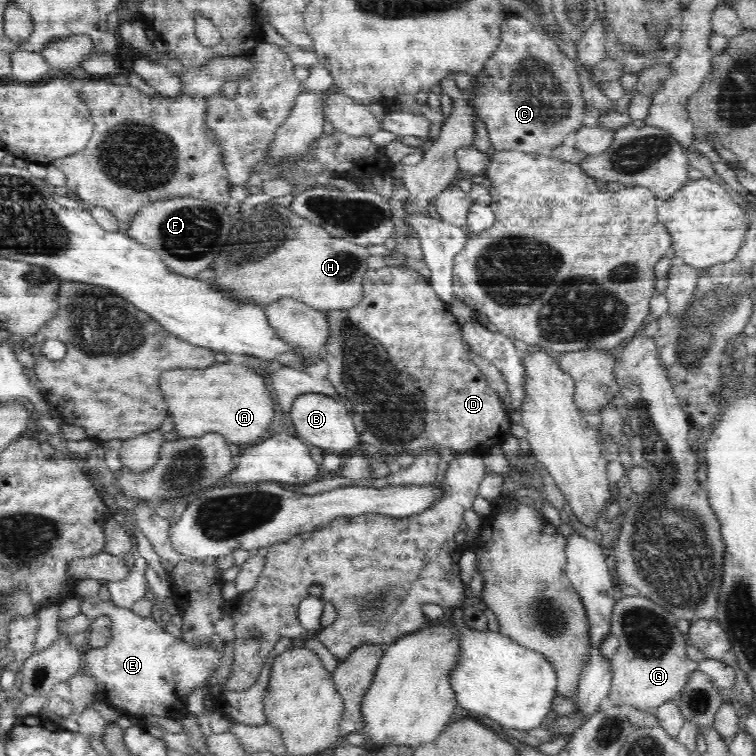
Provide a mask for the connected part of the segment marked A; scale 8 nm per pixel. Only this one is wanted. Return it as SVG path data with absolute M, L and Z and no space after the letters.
M228 360L203 369L164 371L159 380L158 395L173 420L173 436L198 437L207 432L224 434L234 444L262 440L269 435L274 420L274 400L266 380L252 367L235 365Z

